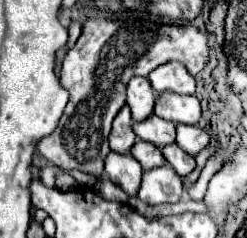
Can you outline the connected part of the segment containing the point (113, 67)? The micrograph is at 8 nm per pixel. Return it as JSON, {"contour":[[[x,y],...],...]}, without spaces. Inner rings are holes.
{"contour":[[[90,17],[76,45],[66,53],[60,71],[62,85],[70,91],[70,101],[58,129],[38,143],[38,151],[54,165],[70,171],[80,169],[102,177],[104,159],[110,153],[108,135],[116,113],[126,103],[126,85],[134,75],[148,77],[150,69],[168,61],[182,63],[190,75],[208,63],[208,35],[192,25],[156,25],[148,21],[112,21]]]}

